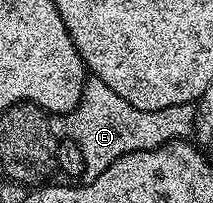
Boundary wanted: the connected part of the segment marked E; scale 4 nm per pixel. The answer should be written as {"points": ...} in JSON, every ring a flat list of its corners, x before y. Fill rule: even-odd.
{"points":[[90,76,84,84,84,92,78,107,67,114,53,115,50,118,50,124,52,134,59,142,71,142,76,144,76,148,80,148,80,152,84,152,84,164,86,165,84,178,86,182,91,182,96,180,96,176,100,176,100,172,104,172,104,168,108,168,116,160,120,160,120,156,128,152,155,150,169,142,189,139,193,135,196,120,194,108,194,102,185,102,184,104,172,104,172,108,141,110,128,104,124,96,116,96,116,92,106,87,102,80],[100,102,102,106,98,106],[104,106,116,106,116,110,118,106,126,106,120,110,132,109,132,112,122,112,122,114,134,114,134,116,122,116,120,120,120,116,112,116,120,112,112,112,110,108,104,108],[158,126,162,130,152,130]]}

